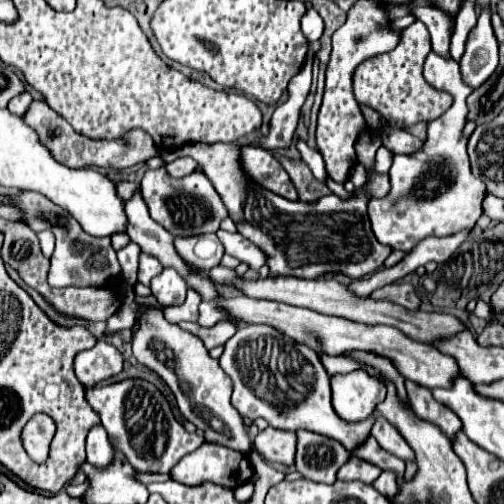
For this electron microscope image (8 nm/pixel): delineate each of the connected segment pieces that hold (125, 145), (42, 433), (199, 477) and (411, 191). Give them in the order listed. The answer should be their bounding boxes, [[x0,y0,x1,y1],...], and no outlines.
[[22,101,158,169],[20,413,54,463],[172,443,252,487],[368,53,486,251]]

